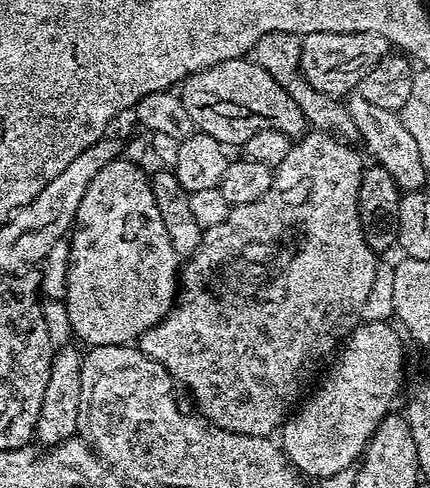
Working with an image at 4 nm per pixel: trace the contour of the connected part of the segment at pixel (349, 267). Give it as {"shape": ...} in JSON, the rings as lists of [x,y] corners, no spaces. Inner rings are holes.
{"shape":[[[312,129],[301,134],[293,142],[286,157],[282,157],[282,161],[276,164],[270,187],[266,189],[266,193],[262,193],[246,205],[232,207],[223,219],[214,225],[203,228],[195,246],[179,268],[175,302],[164,314],[164,318],[157,320],[152,327],[139,332],[138,350],[143,355],[148,355],[155,363],[161,363],[162,366],[166,367],[173,380],[179,386],[181,383],[196,398],[197,409],[195,408],[195,410],[212,426],[219,427],[221,431],[242,433],[243,435],[271,436],[289,414],[290,408],[293,406],[292,398],[295,397],[296,390],[304,383],[304,374],[311,369],[312,363],[318,362],[331,349],[332,343],[328,338],[335,333],[336,326],[348,314],[353,314],[356,302],[358,302],[364,289],[372,285],[370,277],[374,271],[377,256],[372,248],[365,243],[363,235],[360,234],[359,226],[350,214],[350,208],[354,203],[353,196],[359,191],[362,182],[362,174],[360,175],[361,152],[357,151],[352,147],[347,147],[344,141],[326,131]]]}

